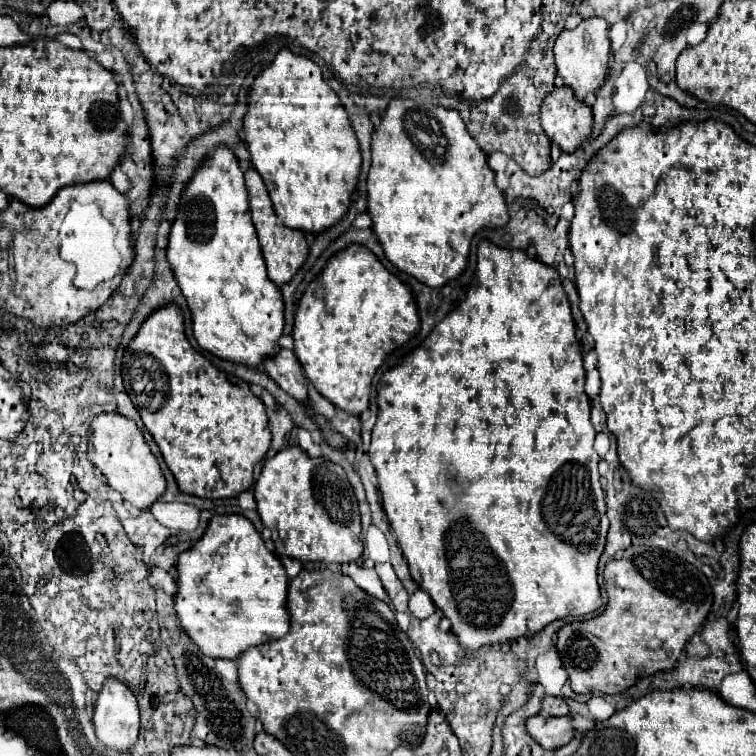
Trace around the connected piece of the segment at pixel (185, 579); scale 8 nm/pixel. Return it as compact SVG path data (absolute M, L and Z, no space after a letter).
M214 515L194 549L180 553L176 571L174 611L204 655L236 659L250 645L278 639L288 631L288 575L244 515Z

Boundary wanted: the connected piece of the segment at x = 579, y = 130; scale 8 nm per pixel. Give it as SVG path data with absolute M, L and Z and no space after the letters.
M566 85L554 87L540 109L540 121L546 135L564 151L574 151L590 135L592 109L580 101Z

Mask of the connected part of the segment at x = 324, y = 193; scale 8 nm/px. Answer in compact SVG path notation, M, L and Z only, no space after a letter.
M286 47L278 51L274 61L256 75L250 87L242 135L246 149L250 151L252 167L264 179L276 215L284 225L306 233L320 233L342 219L358 181L362 157L344 107L340 105L338 95L324 83L322 71L314 61L296 55Z

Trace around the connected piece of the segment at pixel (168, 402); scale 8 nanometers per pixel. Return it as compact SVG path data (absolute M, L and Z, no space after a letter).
M164 305L160 309L156 309L154 313L148 315L148 319L142 321L138 333L134 335L134 339L130 341L130 345L126 347L124 351L124 357L122 357L122 381L124 381L124 387L126 387L126 393L128 397L132 399L134 407L140 411L140 417L144 421L144 427L150 431L150 435L154 437L156 445L160 447L160 453L164 457L164 463L168 465L168 469L172 471L178 487L182 493L192 493L192 495L198 495L198 497L210 497L210 499L224 499L224 497L236 497L238 493L246 491L252 487L254 483L254 465L258 461L264 459L266 451L270 449L270 429L268 429L268 417L266 417L266 407L262 403L260 397L256 397L250 389L250 385L242 379L230 379L228 373L216 369L208 357L204 357L202 353L194 351L192 345L188 343L186 335L184 335L184 317L182 317L182 311L178 309L178 305Z

